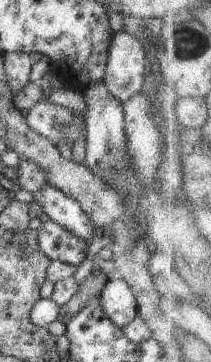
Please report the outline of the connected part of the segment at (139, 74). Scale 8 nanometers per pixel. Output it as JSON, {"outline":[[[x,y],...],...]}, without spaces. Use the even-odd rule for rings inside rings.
{"outline":[[[120,30],[110,40],[103,84],[121,102],[140,91],[145,80],[145,49],[130,32]]]}

